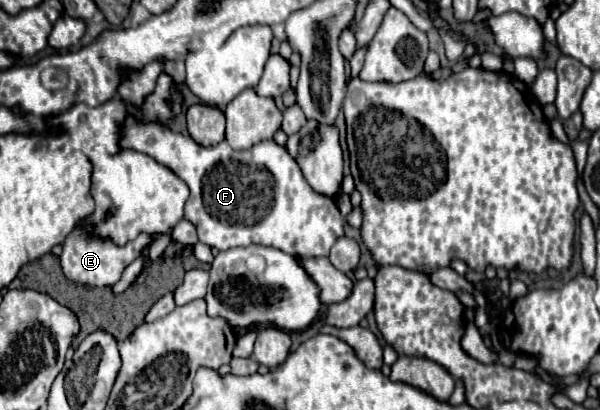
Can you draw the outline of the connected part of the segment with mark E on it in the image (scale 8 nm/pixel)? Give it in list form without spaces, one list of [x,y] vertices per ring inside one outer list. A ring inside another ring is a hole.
[[[76,228],[76,232],[72,232],[64,240],[64,250],[62,250],[60,262],[62,262],[62,270],[64,270],[66,278],[80,282],[80,284],[92,284],[92,286],[104,288],[104,286],[114,286],[120,280],[124,268],[134,258],[138,258],[150,244],[152,244],[152,236],[147,233],[140,234],[136,240],[128,242],[126,246],[116,246],[112,242],[92,238],[86,228]]]

